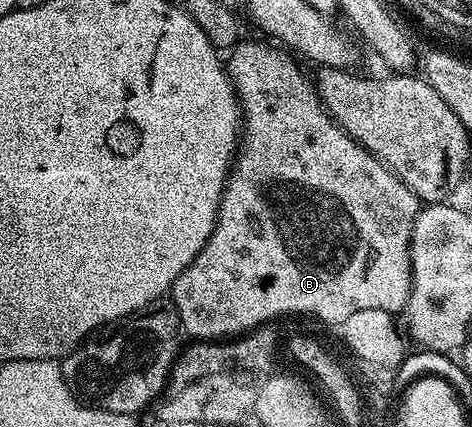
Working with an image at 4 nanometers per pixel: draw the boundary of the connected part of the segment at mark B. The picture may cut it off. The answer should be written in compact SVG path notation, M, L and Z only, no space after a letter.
M245 38L243 41L236 44L231 48L229 59L226 59L226 70L228 78L232 81L232 87L236 91L236 98L240 101L240 109L242 112L242 134L238 144L238 150L234 156L234 162L230 168L227 183L224 184L224 192L222 193L222 201L220 208L216 214L216 224L210 233L210 237L206 241L206 245L198 253L198 257L194 257L194 261L190 261L190 265L182 271L179 277L172 282L172 290L170 292L170 301L178 309L178 317L180 318L181 328L185 332L188 331L193 336L191 337L196 341L224 341L229 337L240 337L245 333L265 324L270 319L277 317L293 317L292 315L313 315L316 319L321 319L324 323L336 323L336 325L343 325L346 317L351 317L352 314L358 313L361 309L386 309L393 313L400 313L407 308L408 298L412 292L412 226L416 220L416 214L422 210L420 199L410 188L396 176L380 159L375 159L372 154L365 149L358 141L354 141L354 137L350 137L340 128L335 121L328 116L328 111L324 108L324 103L318 97L316 92L316 84L313 76L308 75L299 67L297 56L289 53L283 46L273 45L271 42L263 41L264 43L255 43L254 40Z

